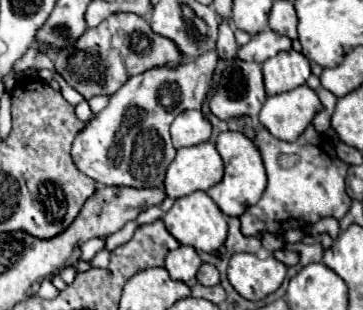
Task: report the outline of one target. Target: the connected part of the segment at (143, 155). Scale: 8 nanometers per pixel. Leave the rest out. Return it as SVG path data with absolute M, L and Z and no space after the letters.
M207 52L195 60L185 60L173 68L155 66L131 76L109 100L107 108L95 114L75 136L71 156L75 166L105 186L163 188L169 162L175 158L169 126L185 110L201 110L217 66L217 52Z

